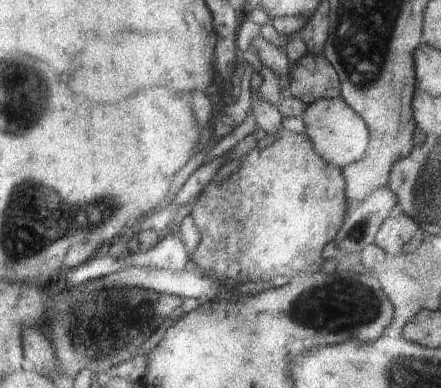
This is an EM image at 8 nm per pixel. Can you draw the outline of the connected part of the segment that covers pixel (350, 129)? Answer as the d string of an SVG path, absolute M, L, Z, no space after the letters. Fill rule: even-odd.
M343 98L323 99L309 104L304 113L306 133L315 141L316 151L338 167L348 167L366 157L370 147L367 121Z

